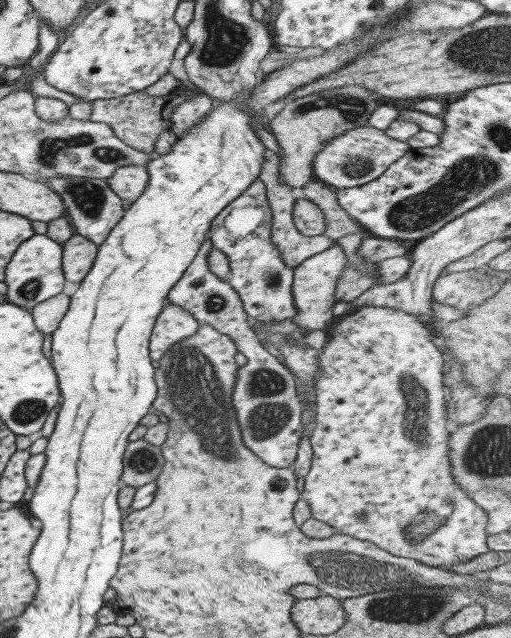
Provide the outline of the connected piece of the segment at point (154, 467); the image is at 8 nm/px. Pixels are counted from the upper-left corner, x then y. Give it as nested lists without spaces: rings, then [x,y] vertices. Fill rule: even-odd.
[[[144,438],[129,442],[123,456],[122,485],[139,488],[155,481],[161,474],[165,461],[161,447]]]

